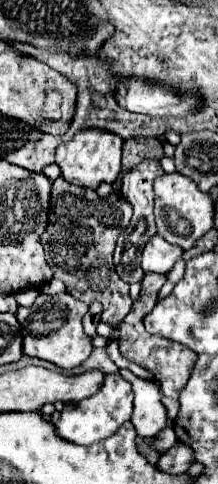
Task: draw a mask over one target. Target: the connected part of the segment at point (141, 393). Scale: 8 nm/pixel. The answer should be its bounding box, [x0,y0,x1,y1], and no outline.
[120,369,171,438]

